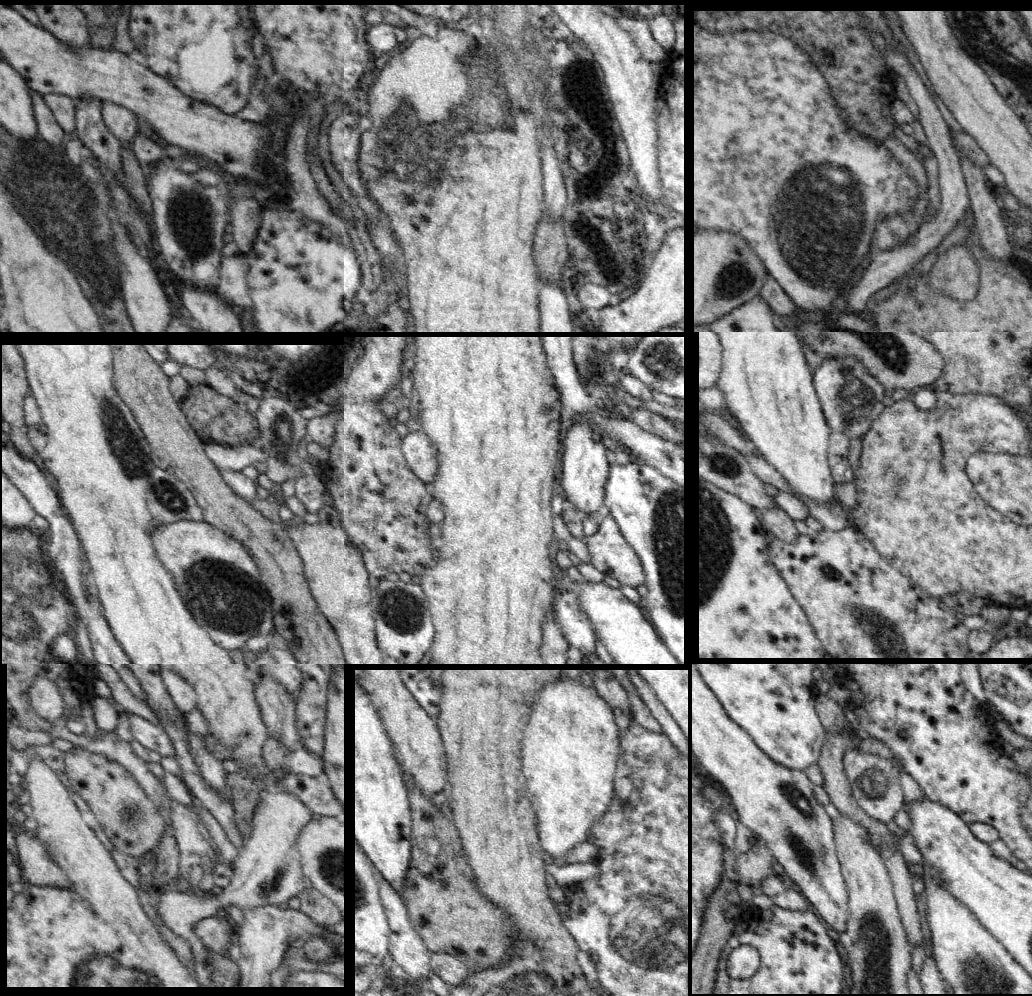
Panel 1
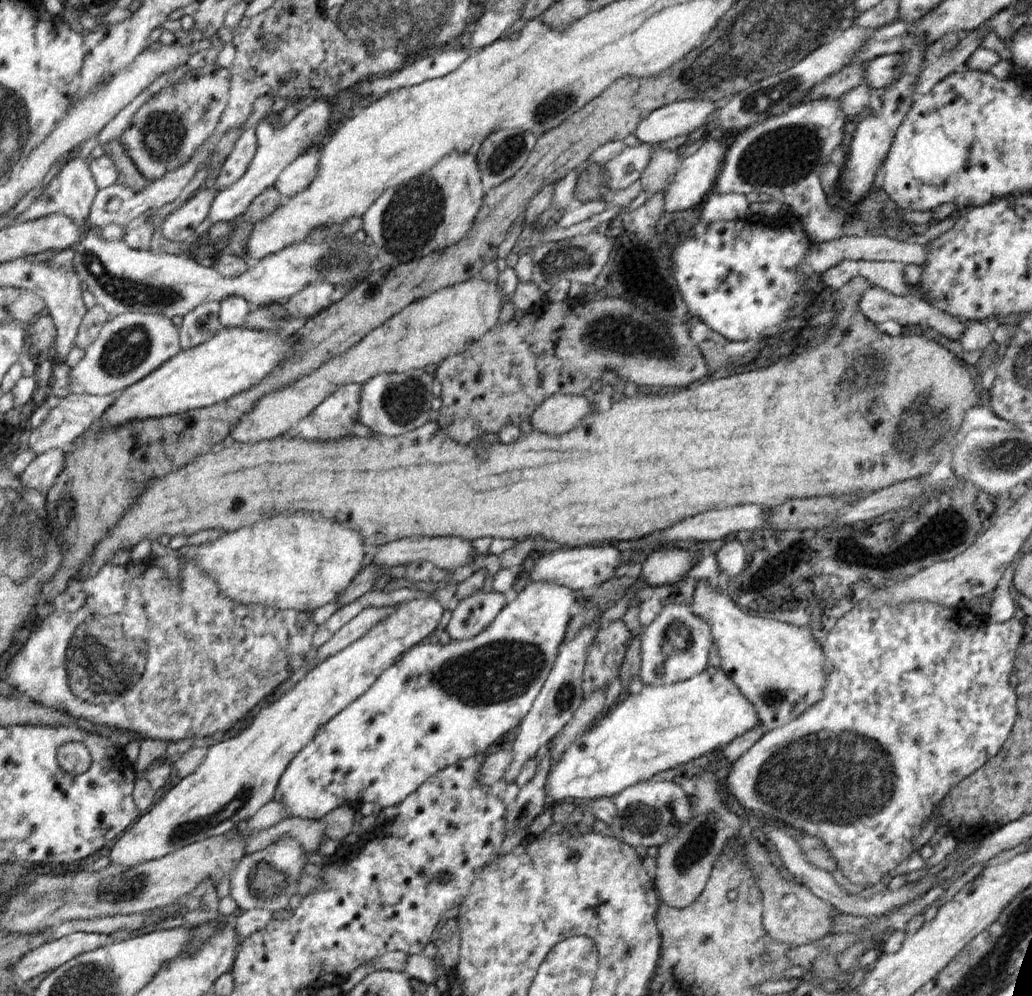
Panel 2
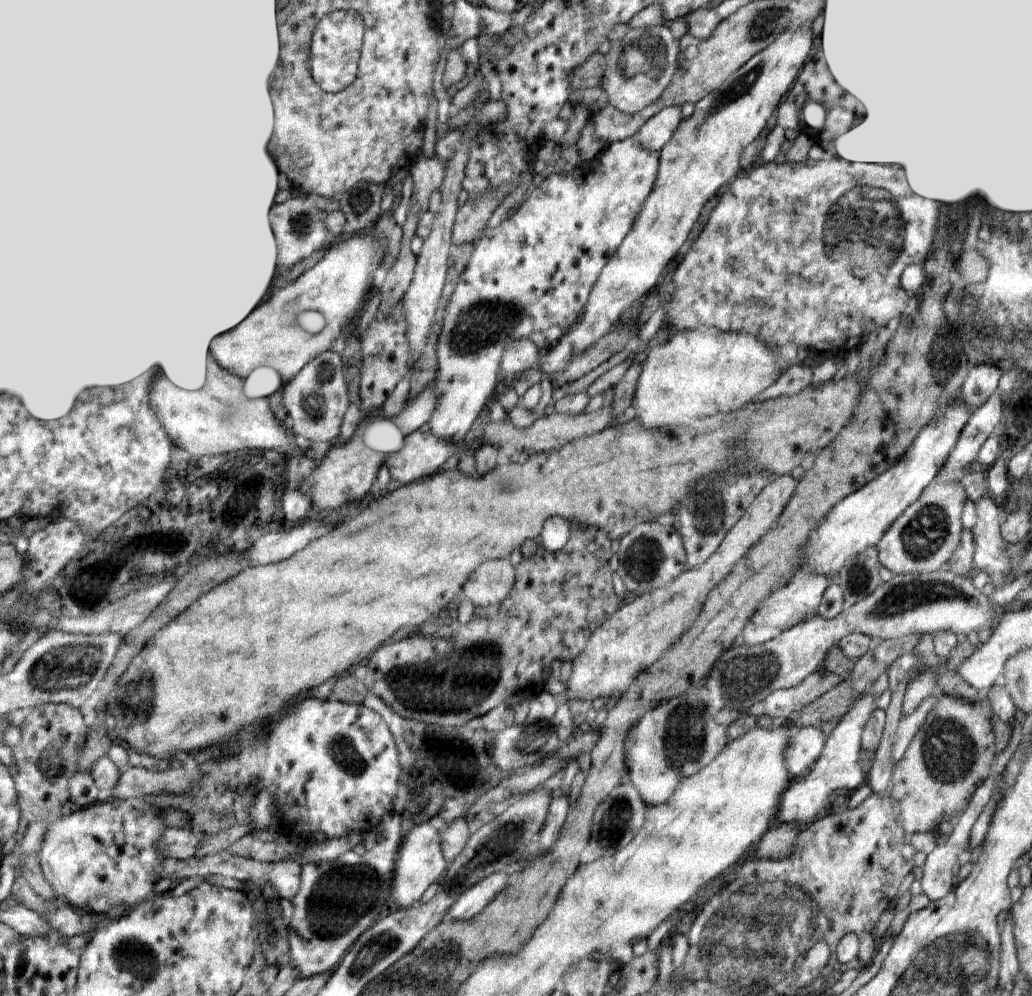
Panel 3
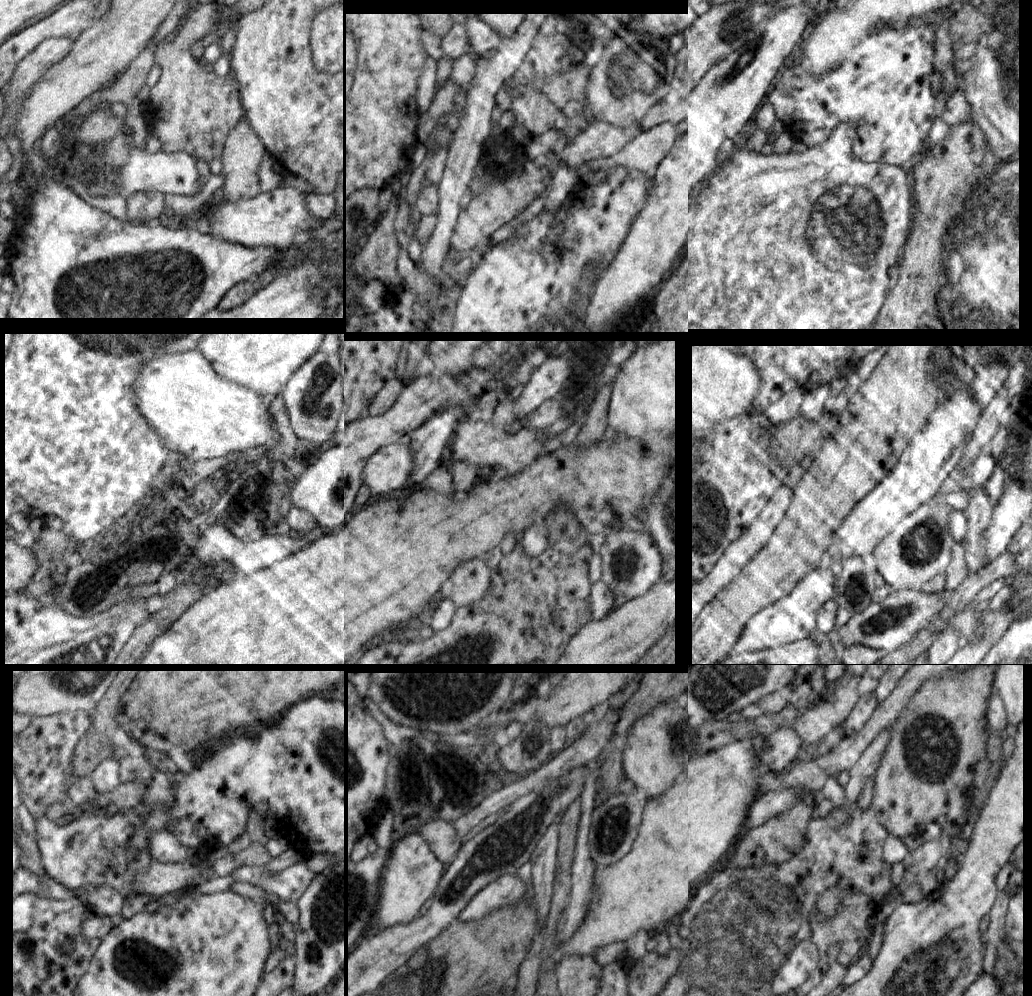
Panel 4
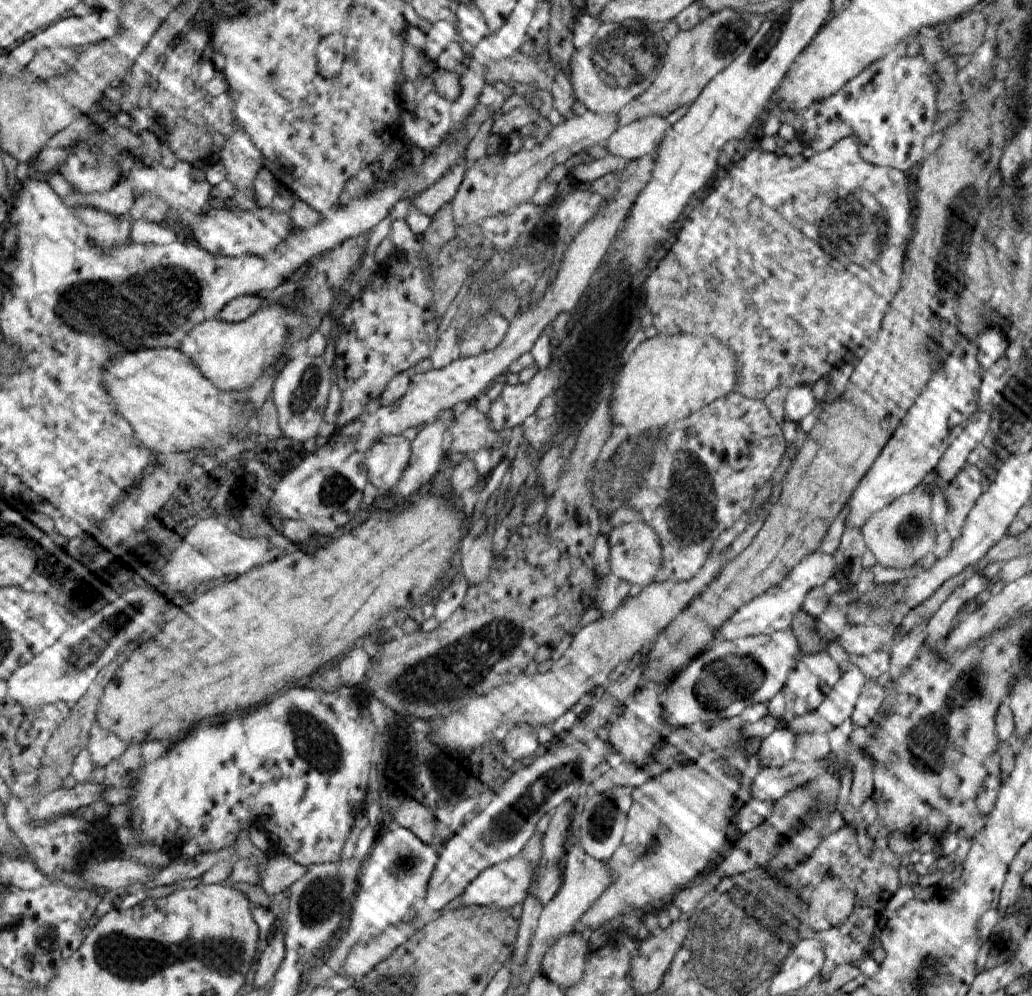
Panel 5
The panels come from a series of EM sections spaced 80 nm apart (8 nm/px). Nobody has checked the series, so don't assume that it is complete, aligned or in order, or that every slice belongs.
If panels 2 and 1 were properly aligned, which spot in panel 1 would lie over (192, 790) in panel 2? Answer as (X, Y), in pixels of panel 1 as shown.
(785, 841)

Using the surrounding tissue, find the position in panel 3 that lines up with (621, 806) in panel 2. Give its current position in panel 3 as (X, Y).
(331, 230)

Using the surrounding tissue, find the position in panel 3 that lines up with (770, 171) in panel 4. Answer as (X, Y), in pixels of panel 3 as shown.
(783, 175)

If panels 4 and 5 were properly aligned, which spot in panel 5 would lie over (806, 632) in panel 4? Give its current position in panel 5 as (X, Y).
(803, 618)

